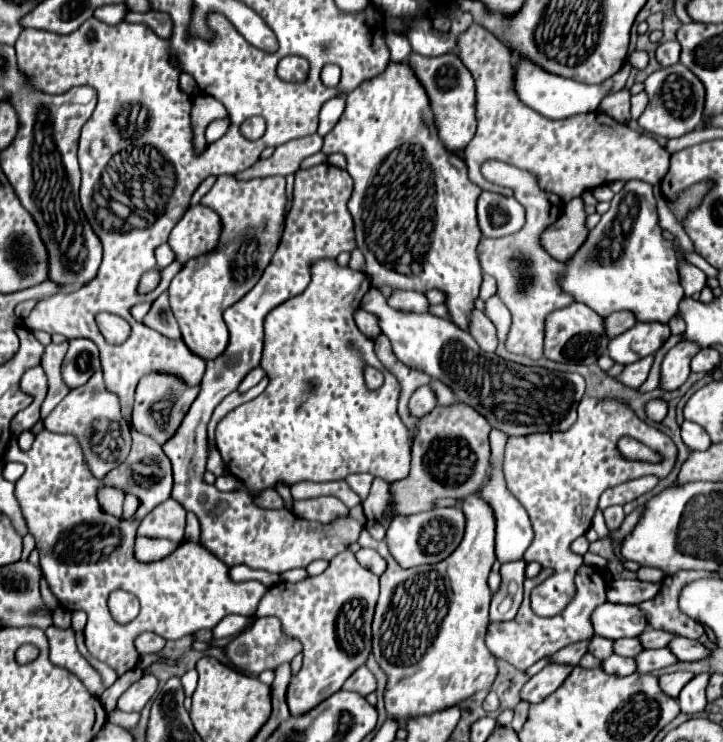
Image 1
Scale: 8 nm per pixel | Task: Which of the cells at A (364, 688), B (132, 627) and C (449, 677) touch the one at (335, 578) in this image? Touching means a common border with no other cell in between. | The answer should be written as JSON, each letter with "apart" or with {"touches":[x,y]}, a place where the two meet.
{"A":{"touches":[351,674]},"B":{"touches":[261,600]},"C":{"touches":[374,615]}}

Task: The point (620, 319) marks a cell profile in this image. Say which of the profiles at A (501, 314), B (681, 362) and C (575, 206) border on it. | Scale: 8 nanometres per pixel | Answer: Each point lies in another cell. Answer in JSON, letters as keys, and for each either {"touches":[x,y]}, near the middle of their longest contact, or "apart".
{"A":"apart","B":"apart","C":"apart"}

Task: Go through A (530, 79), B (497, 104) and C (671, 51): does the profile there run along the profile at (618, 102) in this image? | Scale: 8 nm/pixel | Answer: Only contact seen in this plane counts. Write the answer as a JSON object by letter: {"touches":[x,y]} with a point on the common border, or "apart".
{"A":{"touches":[608,95]},"B":{"touches":[612,117]},"C":"apart"}

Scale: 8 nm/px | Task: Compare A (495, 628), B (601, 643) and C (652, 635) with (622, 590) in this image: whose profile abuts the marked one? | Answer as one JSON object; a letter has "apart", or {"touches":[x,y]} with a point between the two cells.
{"A":{"touches":[606,590]},"B":"apart","C":"apart"}

